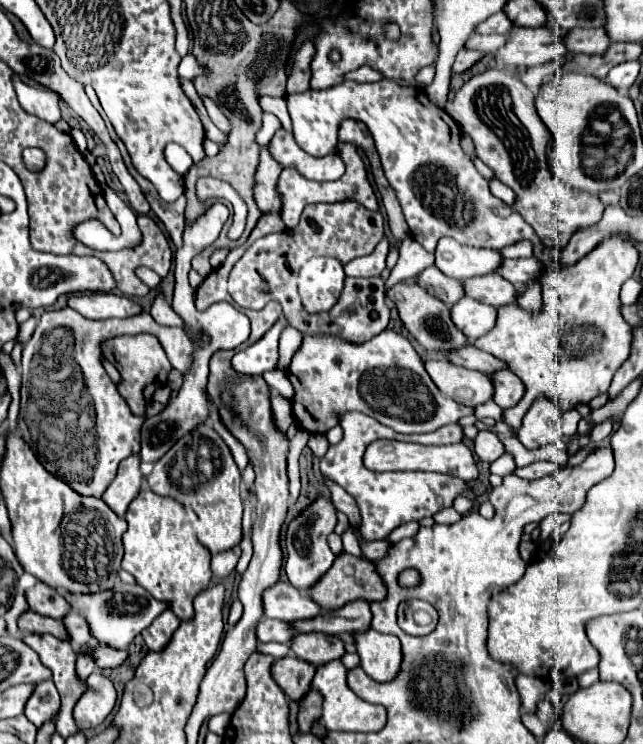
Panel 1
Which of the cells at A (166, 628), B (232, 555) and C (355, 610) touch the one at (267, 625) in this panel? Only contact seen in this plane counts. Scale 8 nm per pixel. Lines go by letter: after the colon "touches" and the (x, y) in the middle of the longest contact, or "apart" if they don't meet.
A: apart
B: apart
C: touches (291, 627)

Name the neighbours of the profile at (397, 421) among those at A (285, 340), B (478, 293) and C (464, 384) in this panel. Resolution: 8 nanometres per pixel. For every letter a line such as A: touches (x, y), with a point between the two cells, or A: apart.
A: touches (295, 351)
B: apart
C: touches (441, 392)

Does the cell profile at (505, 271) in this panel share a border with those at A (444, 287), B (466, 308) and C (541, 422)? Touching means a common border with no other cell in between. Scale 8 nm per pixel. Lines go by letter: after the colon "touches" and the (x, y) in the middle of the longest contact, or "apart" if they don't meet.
A: apart
B: apart
C: apart

